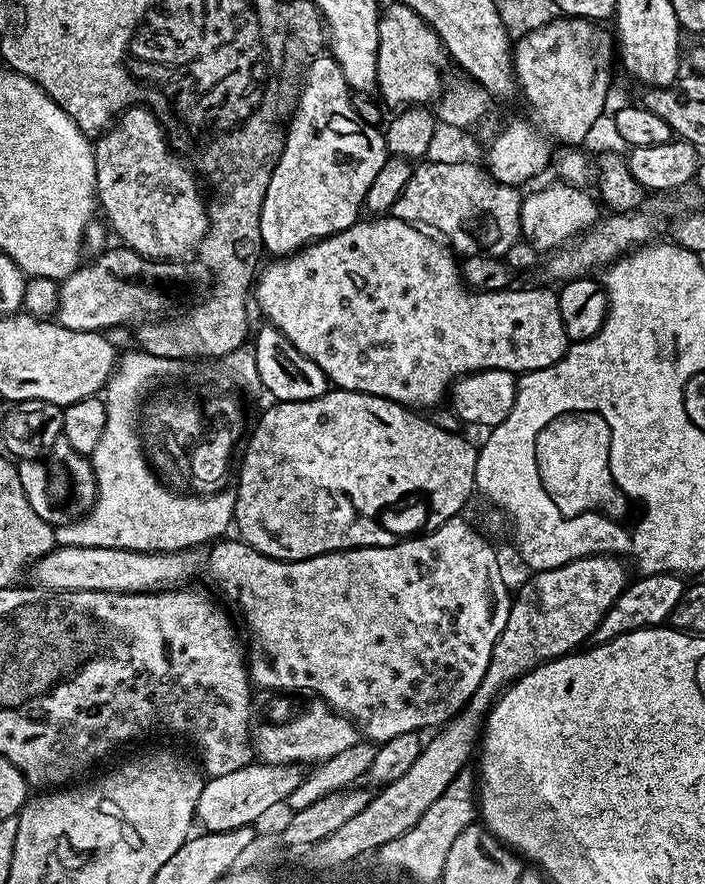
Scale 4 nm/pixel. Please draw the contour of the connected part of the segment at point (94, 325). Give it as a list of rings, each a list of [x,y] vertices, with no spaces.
[[[88,264],[71,272],[69,276],[63,280],[60,286],[60,305],[56,311],[55,319],[62,326],[66,326],[70,330],[78,330],[79,332],[103,332],[104,329],[112,326],[128,326],[135,316],[145,315],[146,294],[140,292],[140,285],[133,284],[127,279],[119,280],[110,269],[104,264]]]

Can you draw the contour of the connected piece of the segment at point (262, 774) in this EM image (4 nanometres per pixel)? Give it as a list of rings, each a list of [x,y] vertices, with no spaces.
[[[253,762],[234,770],[234,774],[222,774],[205,779],[204,789],[196,803],[195,819],[199,827],[206,832],[229,832],[235,828],[246,828],[255,825],[255,820],[260,820],[267,814],[268,808],[280,804],[300,784],[301,769],[294,764],[265,764]]]

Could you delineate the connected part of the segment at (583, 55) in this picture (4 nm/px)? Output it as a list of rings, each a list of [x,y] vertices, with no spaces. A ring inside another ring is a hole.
[[[557,18],[542,26],[540,29],[536,29],[533,32],[526,33],[525,36],[517,39],[514,44],[514,67],[516,70],[516,83],[518,85],[519,95],[524,95],[524,100],[528,103],[528,112],[532,115],[532,124],[528,120],[512,120],[496,137],[492,140],[492,145],[486,148],[486,156],[488,152],[488,161],[486,161],[486,167],[491,172],[498,182],[503,184],[511,184],[513,186],[524,186],[531,176],[536,176],[544,167],[549,164],[553,159],[552,156],[552,144],[548,141],[548,136],[552,140],[561,140],[562,143],[568,144],[564,146],[580,146],[580,143],[588,136],[588,131],[596,124],[596,119],[604,112],[604,103],[608,100],[608,36],[603,32],[603,27],[597,26],[591,20],[578,20],[575,18]]]

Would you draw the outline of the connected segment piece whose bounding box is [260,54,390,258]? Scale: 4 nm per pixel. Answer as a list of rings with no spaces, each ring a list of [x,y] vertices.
[[[316,54],[309,60],[312,61],[304,72],[304,89],[292,125],[287,125],[284,149],[262,202],[260,237],[265,253],[273,252],[271,255],[276,258],[287,258],[305,244],[357,223],[366,190],[370,190],[370,182],[374,182],[390,155],[383,131],[356,113],[342,66],[330,54]]]

